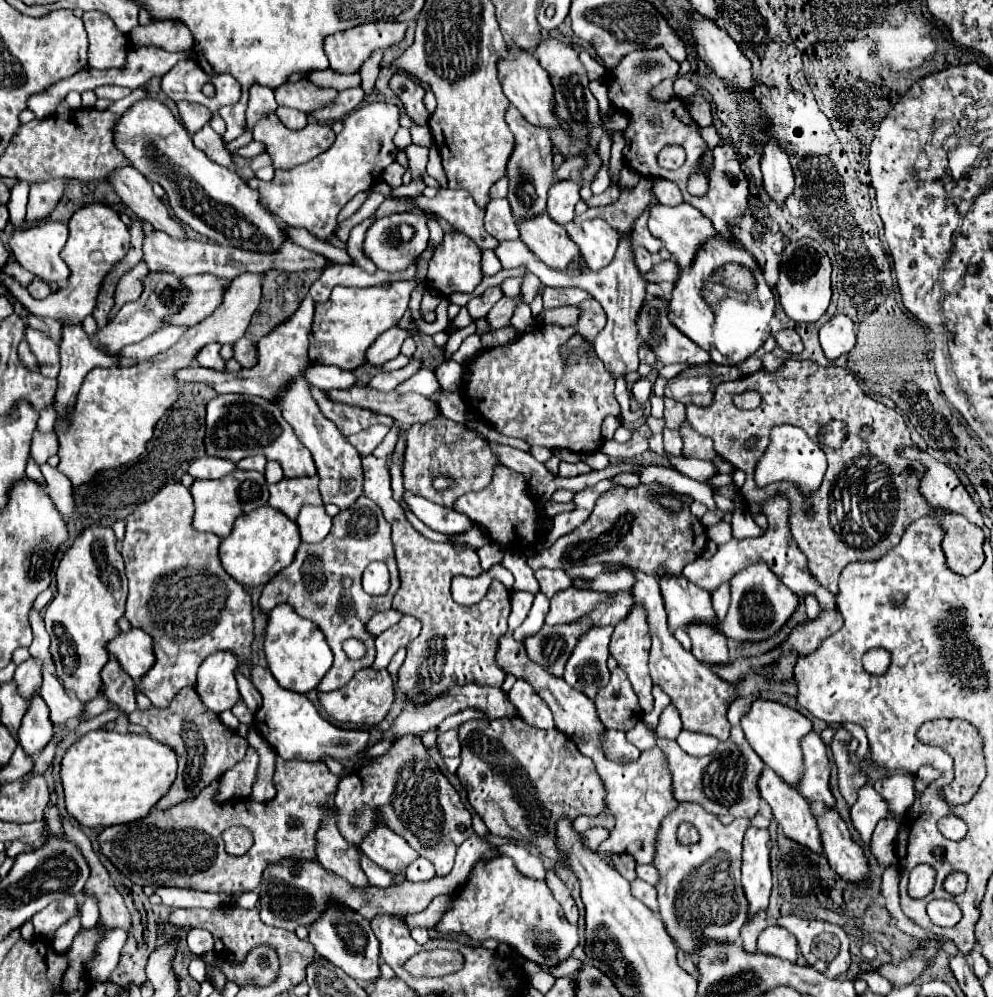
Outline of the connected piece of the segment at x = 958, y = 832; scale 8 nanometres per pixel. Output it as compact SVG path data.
M947 814L945 818L941 818L941 822L937 826L939 826L939 830L943 830L943 834L947 834L949 840L955 840L955 842L959 842L967 834L965 822L953 814Z

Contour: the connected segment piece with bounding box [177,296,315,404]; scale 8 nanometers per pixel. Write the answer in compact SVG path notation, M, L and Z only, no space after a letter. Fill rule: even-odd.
M307 296L299 310L285 322L285 326L275 328L271 334L263 336L259 344L263 344L263 360L247 370L239 370L239 372L217 372L217 370L209 370L209 368L201 368L201 366L189 366L183 370L177 370L177 380L179 384L185 382L203 382L211 388L215 388L217 394L225 394L225 392L235 392L235 394L251 394L251 396L259 396L265 398L267 402L277 404L277 400L281 398L281 394L287 390L287 386L297 380L303 378L303 368L307 366L309 358L307 358L307 348L309 348L309 330L311 330L311 322L313 322L313 312L315 312L315 302Z

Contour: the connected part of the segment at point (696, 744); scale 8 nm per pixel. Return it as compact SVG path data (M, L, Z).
M681 730L681 734L677 736L677 744L691 756L707 756L717 748L719 740L707 734L695 734L689 730Z

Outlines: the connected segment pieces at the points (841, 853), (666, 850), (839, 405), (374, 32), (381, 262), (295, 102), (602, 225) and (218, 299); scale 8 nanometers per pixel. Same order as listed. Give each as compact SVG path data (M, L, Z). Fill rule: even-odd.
M831 808L825 810L823 818L817 818L823 852L829 860L829 866L845 880L853 884L863 884L869 880L869 864L861 846L851 838L847 824Z
M683 802L677 806L677 810L673 810L673 814L663 818L653 858L653 866L659 870L659 882L655 884L655 890L661 920L681 950L695 952L701 938L723 942L739 938L739 930L747 922L749 910L749 902L741 886L741 842L749 824L769 826L769 818L757 814L751 822L737 818L731 824L721 824L717 816L709 814L695 802ZM681 822L691 822L699 828L699 844L679 844L675 832Z
M789 358L789 360L785 360L785 366L777 372L759 370L755 374L749 374L743 380L717 384L715 398L709 406L687 404L687 420L691 422L691 426L699 434L709 436L715 442L715 452L721 458L725 458L735 468L739 468L747 474L747 480L743 484L741 492L743 492L747 508L751 512L761 512L761 504L769 496L781 494L779 488L783 488L781 482L773 482L771 486L765 486L765 488L757 488L757 484L755 484L755 466L757 466L759 458L765 454L765 448L769 446L773 420L781 420L781 424L791 424L791 426L803 428L809 434L809 438L823 448L823 452L827 454L829 466L827 466L827 472L825 472L825 478L823 478L823 484L819 486L819 490L815 494L811 494L809 498L801 498L797 486L793 482L789 484L789 490L791 490L789 494L793 494L793 498L791 498L791 532L793 532L795 542L803 550L803 554L809 558L811 574L833 594L837 594L839 574L849 562L879 560L883 554L887 554L901 540L905 528L913 520L929 514L929 506L923 500L923 496L919 494L919 478L923 476L925 468L921 464L915 464L915 462L909 462L909 460L903 460L897 456L899 446L913 444L909 438L909 428L907 428L905 420L893 408L887 408L885 404L871 400L861 390L857 376L847 368L837 368L837 366L823 368L811 360ZM745 390L757 390L761 394L759 408L739 410L733 404L733 396L739 392L745 392ZM863 426L871 428L871 434L865 440L861 438ZM749 436L759 438L759 442L753 450L745 448L745 440Z
M405 22L361 24L325 38L325 54L335 72L359 72L361 62L379 48L391 48L405 36Z
M395 214L395 216L387 216L387 218L377 220L367 230L363 248L365 248L367 258L371 258L377 268L387 270L387 272L399 272L399 270L405 270L413 262L413 258L427 248L427 240L429 240L429 228L427 228L427 218L425 216L419 216L419 214ZM403 222L413 226L413 230L415 230L413 238L409 242L399 242L399 226Z
M305 78L299 82L293 82L293 84L285 84L285 86L275 88L275 100L279 106L297 108L307 114L317 110L317 106L325 106L325 102L333 102L333 98L337 98L337 94L339 92L333 88L319 88L317 90L317 86Z
M601 218L585 220L583 224L569 222L565 224L565 230L571 240L579 244L589 270L597 272L613 260L619 236L607 222L601 222Z
M195 274L185 276L183 284L189 290L189 302L175 316L171 316L167 324L193 326L203 318L211 316L221 306L229 280L217 278L215 274Z

